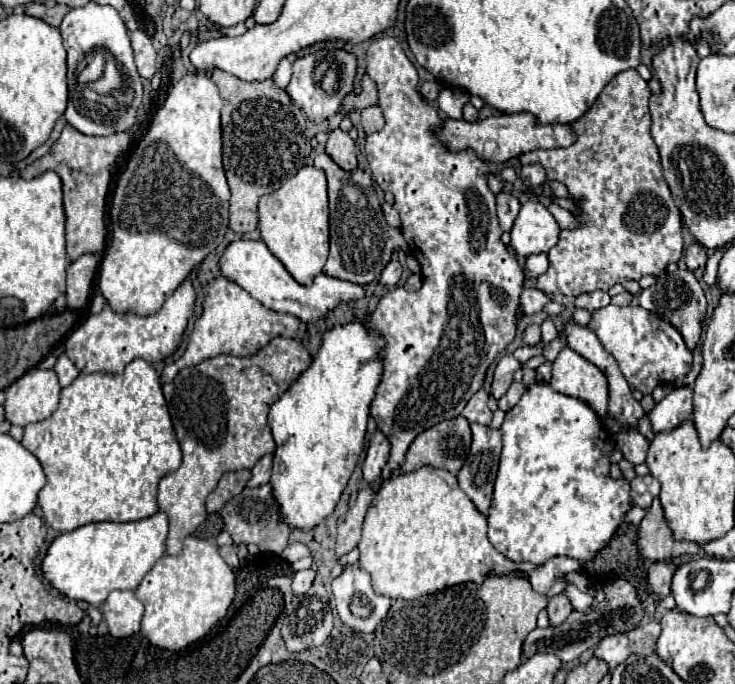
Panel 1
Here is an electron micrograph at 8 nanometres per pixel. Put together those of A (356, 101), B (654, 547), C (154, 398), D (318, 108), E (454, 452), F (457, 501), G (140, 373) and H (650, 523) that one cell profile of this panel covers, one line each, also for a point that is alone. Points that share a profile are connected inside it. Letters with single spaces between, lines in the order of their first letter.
A
B H
C G
D
E
F

